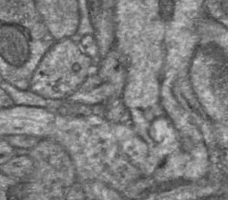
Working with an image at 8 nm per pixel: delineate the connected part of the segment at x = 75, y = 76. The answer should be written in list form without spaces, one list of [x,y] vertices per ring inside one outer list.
[[[64,38],[55,41],[33,72],[30,90],[50,101],[62,101],[83,83],[94,68],[94,61],[74,39]]]

